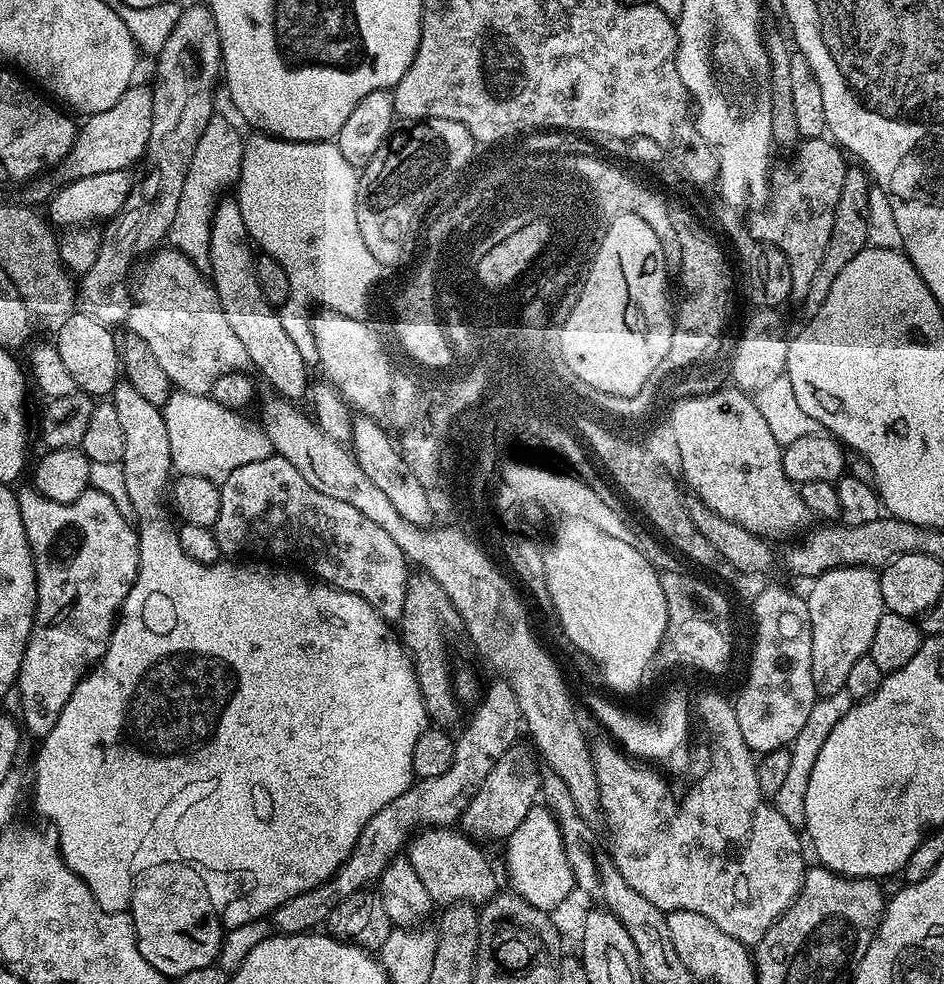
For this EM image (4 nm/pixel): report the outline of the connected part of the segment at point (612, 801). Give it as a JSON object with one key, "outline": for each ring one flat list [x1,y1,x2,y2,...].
{"outline":[[708,692,700,701,698,699,695,701,694,712,698,717,699,727,701,724,705,734,708,735,708,769,705,770,704,777,680,801,676,801,671,786,666,782,668,780,655,767,637,762,632,756,625,754,616,746,611,748,608,744,600,744,597,748,595,745,591,749,592,766,600,795,602,821,604,820,605,826,608,827,606,844,610,849,612,862,618,870,618,874,622,874,622,878,626,880,626,886,630,886,630,890,634,890,642,898,646,898,646,902,654,902,654,906,658,906,660,912,667,914,672,911,694,911,695,914,708,918,710,922,722,930,723,934,728,934,747,946,755,946,766,934,766,930,770,930,770,926,780,919,780,916,791,907,796,901,796,897,799,896,800,887,804,885,806,871,804,852,800,849,799,838,796,837,797,829,786,822,786,818,782,818,779,810,760,793,758,774,756,773,757,761,754,759,754,753,746,746,746,741,742,739,742,730,738,730,738,714,735,703,731,699,727,700,720,692]]}

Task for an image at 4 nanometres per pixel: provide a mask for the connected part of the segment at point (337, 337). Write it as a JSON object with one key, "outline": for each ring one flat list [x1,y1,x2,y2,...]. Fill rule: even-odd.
{"outline":[[320,310,311,317,312,333,314,342,318,342,318,358,320,359,319,367,324,368,327,379,333,388,344,397,345,401,359,413,373,418,382,417,385,409,385,399,389,397,390,390,394,386,394,372,385,363,380,352,380,347,384,342,380,340,378,331,371,328,368,324,363,324,363,319,355,316,343,316,331,310]]}

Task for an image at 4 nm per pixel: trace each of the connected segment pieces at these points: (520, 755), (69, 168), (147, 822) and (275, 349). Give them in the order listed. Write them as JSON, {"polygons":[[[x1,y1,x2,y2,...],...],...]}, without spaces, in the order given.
{"polygons":[[[527,743,524,744,513,744,510,750,506,750,506,754,502,754,502,758,498,758,498,762,494,762,494,770,486,774,486,782,482,782,478,794,474,794,470,806,466,806,460,816,459,827,473,841,507,841,508,836,514,834,518,826,522,826,522,818,526,818,526,814,530,814,537,803,542,772,541,769,536,769,533,749]],[[133,83,131,88,110,106,98,114,87,117,79,125,74,146,66,158,58,165,61,181,81,180,94,174,106,174,110,170,131,169,132,164,139,165,144,159,144,151,150,138,152,121,152,90,146,83]],[[127,382,117,383,110,402,118,410,122,434,126,437,122,461,124,492,132,503,131,515,138,521,140,569,134,586,130,586,130,594,126,594,120,615,116,618,116,627,112,629,104,659,78,682,74,694,70,694,70,702,62,706,62,714,58,714,54,730,43,737,41,744,44,745,36,756,36,781,32,788,30,784,30,796,32,792,37,810,56,827,56,836,60,839,60,859,86,885,104,912,124,912,126,890,130,890,146,870,158,866,186,868,182,866,182,860,192,858,201,863,194,868,194,874,199,880,208,872,204,868,206,864,212,868,249,867,252,879,256,880,252,884,252,892,244,900,240,900,239,904,233,905,227,913,228,930,246,926,247,923,271,917,272,911,290,902,290,898,298,898,298,894,309,892,314,886,325,884,335,876,352,852,366,822,370,822,370,818,374,818,378,810,394,802,394,798,412,787,414,775,411,754,419,736,429,727,430,719,416,684,412,660,405,651,400,636,393,629,391,632,388,629,391,628,389,621,382,620,358,594,344,592,327,582,317,582,284,566,267,568,264,565,267,563,264,562,203,564,186,558,186,553,178,542,177,525,172,525,173,517,169,509,160,508,160,495,163,492,165,495,170,484,168,472,173,471,164,413,154,402,146,402,146,398,142,398,142,394,138,394,138,390,134,390,134,386]],[[235,198,221,199,212,211,207,271,222,306,222,314,226,314,234,334,242,341,246,354,250,354,252,368,260,371,285,400,303,401,310,387,310,366,302,362,302,354,298,354,290,334,286,334,282,326,279,311,266,302,266,294,262,294,262,289,258,287,254,245,248,238,246,222,242,222,242,210]]]}

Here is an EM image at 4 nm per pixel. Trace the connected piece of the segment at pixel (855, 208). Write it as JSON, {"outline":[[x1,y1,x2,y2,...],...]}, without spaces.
{"outline":[[849,167,846,178,842,182,842,194,838,194,838,206,834,210,834,230,830,230,830,243,826,246,826,254,822,254,822,262,818,266,818,274,814,274,814,282,810,282,810,290,802,301,802,307,808,314,816,312,826,302,826,294,830,294,830,286,834,286,834,278,842,274,842,266,854,258,868,243,868,189,870,177,863,167]]}

